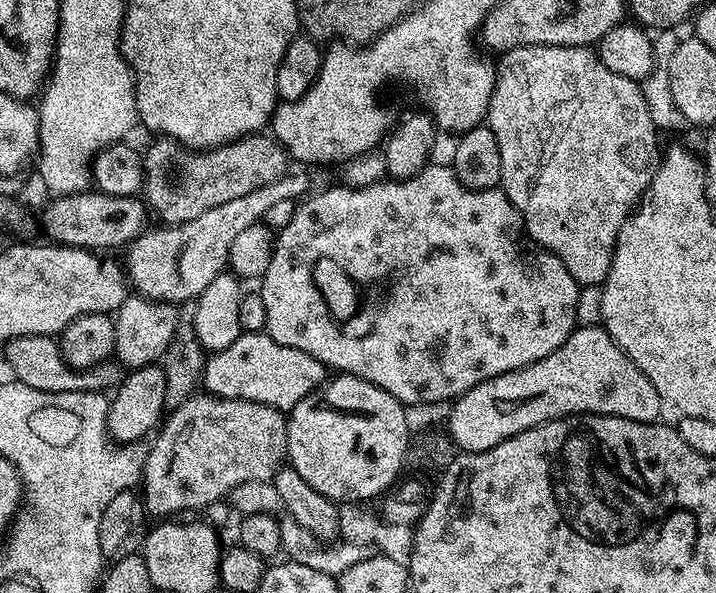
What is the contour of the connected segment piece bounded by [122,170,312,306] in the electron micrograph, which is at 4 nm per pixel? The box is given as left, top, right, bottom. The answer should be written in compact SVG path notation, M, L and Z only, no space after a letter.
M289 170L274 182L258 186L258 190L242 194L242 198L222 202L222 206L214 206L214 210L206 210L206 214L198 214L198 218L190 218L185 224L146 230L127 245L123 253L125 256L122 264L126 269L129 285L139 295L149 296L151 300L162 300L166 304L179 306L195 301L202 294L202 290L210 286L212 279L218 278L218 274L228 268L230 246L234 246L234 238L238 238L238 234L246 230L246 226L261 223L266 210L272 209L277 202L299 201L309 195L311 178L304 173L307 171L296 171L300 172Z

